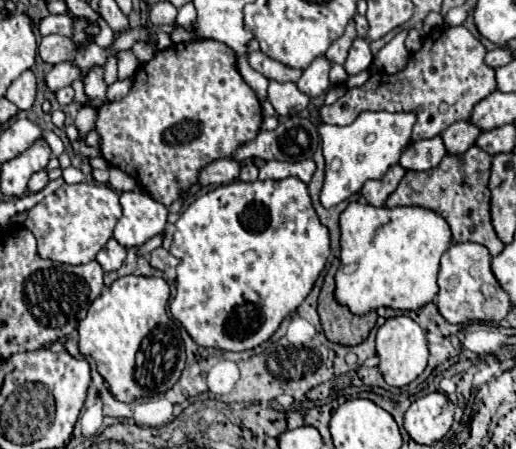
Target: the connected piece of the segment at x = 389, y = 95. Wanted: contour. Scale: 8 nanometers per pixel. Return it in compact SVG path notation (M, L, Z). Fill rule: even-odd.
M441 26L433 34L429 34L423 40L423 46L411 54L409 64L405 70L397 74L385 74L385 72L373 72L369 80L361 88L347 90L345 96L341 96L335 104L331 106L321 106L321 120L325 124L337 124L337 126L347 126L351 124L361 112L367 110L387 110L387 112L401 112L401 110L415 110L417 112L417 124L413 126L413 140L421 138L431 138L441 134L447 126L451 126L457 120L467 120L469 114L473 112L473 106L489 96L493 90L497 90L497 80L495 80L495 68L485 64L485 46L465 28L465 26ZM441 102L445 102L449 108L445 112L439 110Z

